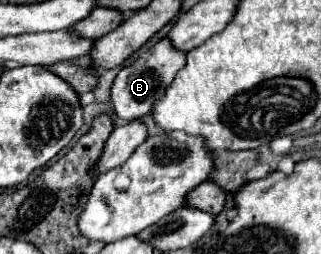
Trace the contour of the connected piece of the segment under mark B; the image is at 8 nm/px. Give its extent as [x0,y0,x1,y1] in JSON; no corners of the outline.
[112,39,186,121]

